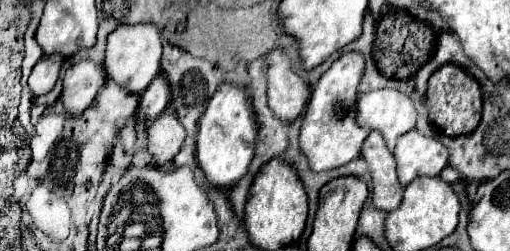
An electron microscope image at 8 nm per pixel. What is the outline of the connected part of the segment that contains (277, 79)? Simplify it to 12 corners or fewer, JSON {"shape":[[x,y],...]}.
{"shape":[[275,49],[267,57],[267,103],[281,121],[297,119],[309,85]]}

